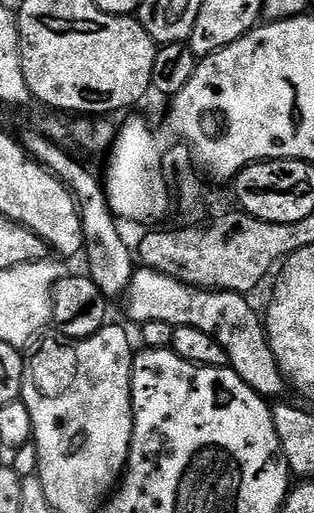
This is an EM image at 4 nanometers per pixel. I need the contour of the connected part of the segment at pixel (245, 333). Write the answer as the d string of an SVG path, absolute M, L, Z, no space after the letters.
M141 266L133 271L123 305L134 324L163 320L163 324L171 324L175 328L199 328L199 332L207 332L211 340L219 340L219 344L223 344L223 352L227 352L229 357L229 366L256 394L266 400L277 400L284 395L281 393L287 387L287 379L275 360L275 352L271 352L269 347L262 315L259 310L257 314L249 301L243 294L195 288L149 266Z

